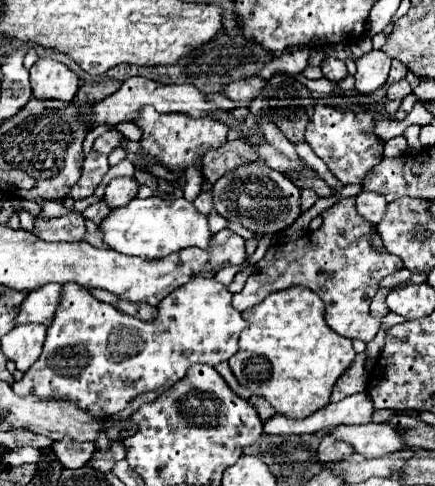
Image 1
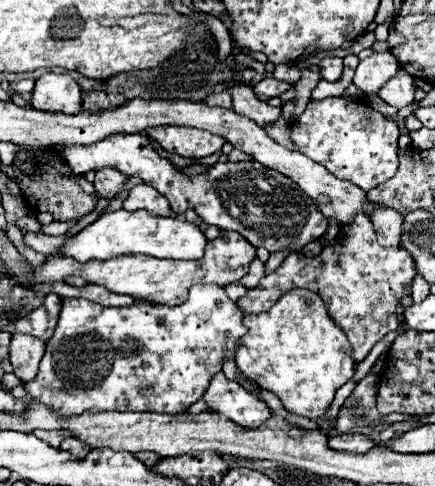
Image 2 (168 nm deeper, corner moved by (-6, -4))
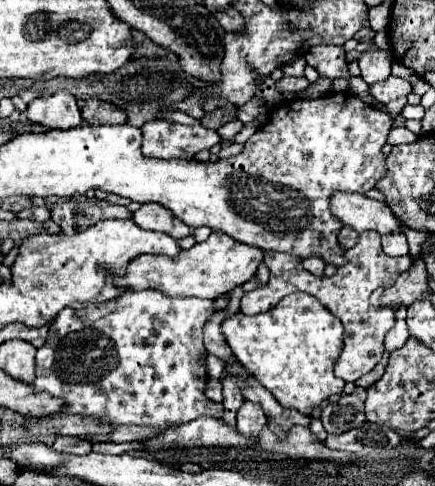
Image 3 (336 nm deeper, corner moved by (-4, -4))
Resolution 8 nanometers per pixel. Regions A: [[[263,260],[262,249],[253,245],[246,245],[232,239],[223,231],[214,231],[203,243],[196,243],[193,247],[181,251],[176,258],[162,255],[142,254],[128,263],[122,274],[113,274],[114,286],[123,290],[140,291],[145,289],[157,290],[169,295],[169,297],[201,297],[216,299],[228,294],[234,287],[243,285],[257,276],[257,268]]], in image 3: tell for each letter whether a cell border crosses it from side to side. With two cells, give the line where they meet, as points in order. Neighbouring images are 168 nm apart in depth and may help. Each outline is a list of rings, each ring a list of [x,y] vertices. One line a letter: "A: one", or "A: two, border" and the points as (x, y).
A: one

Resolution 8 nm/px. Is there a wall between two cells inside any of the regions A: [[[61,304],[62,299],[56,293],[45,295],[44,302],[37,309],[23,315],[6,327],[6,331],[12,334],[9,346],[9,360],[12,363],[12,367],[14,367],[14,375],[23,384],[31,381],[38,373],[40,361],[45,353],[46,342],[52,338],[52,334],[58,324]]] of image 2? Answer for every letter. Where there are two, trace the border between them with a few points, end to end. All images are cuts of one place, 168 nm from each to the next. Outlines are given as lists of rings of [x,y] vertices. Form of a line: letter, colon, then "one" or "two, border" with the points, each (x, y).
A: two, border (12, 334), (25, 333), (36, 336), (45, 342)

